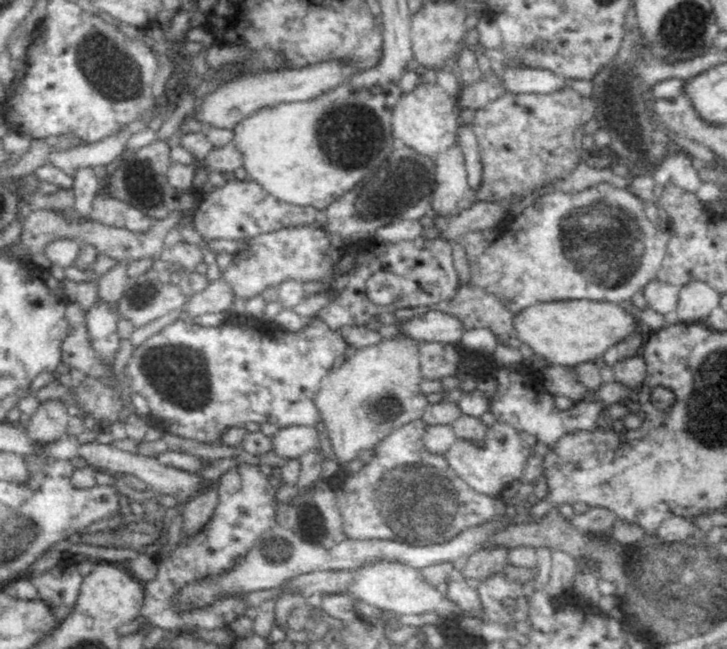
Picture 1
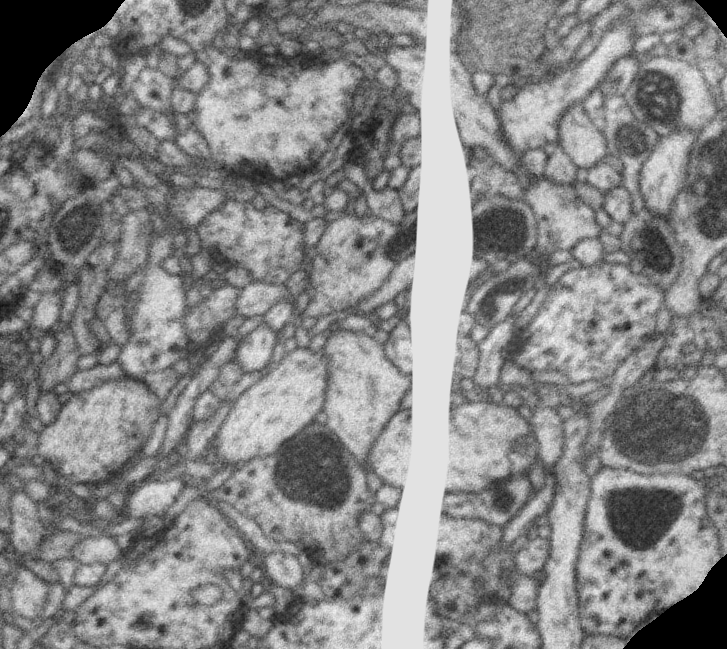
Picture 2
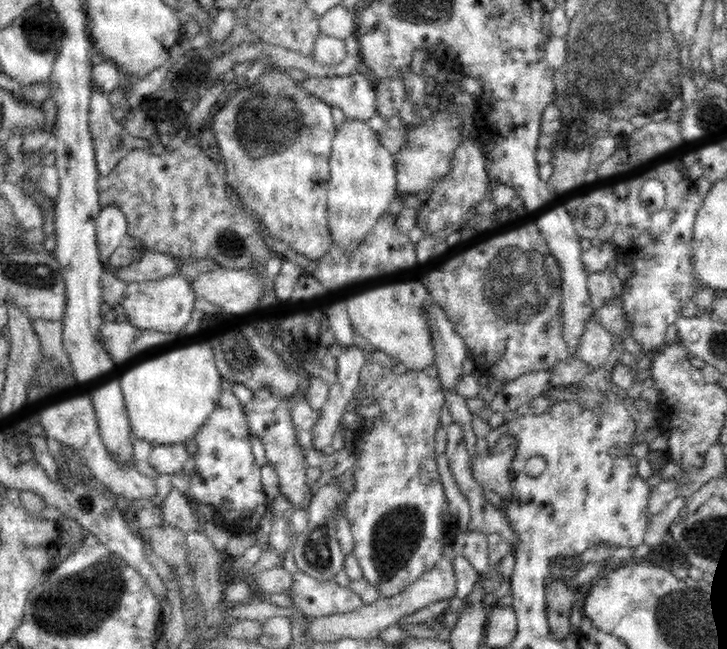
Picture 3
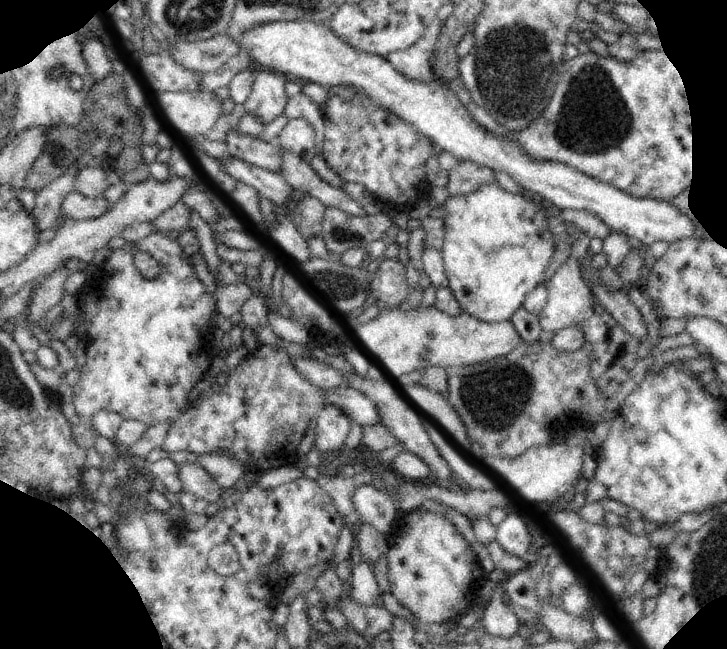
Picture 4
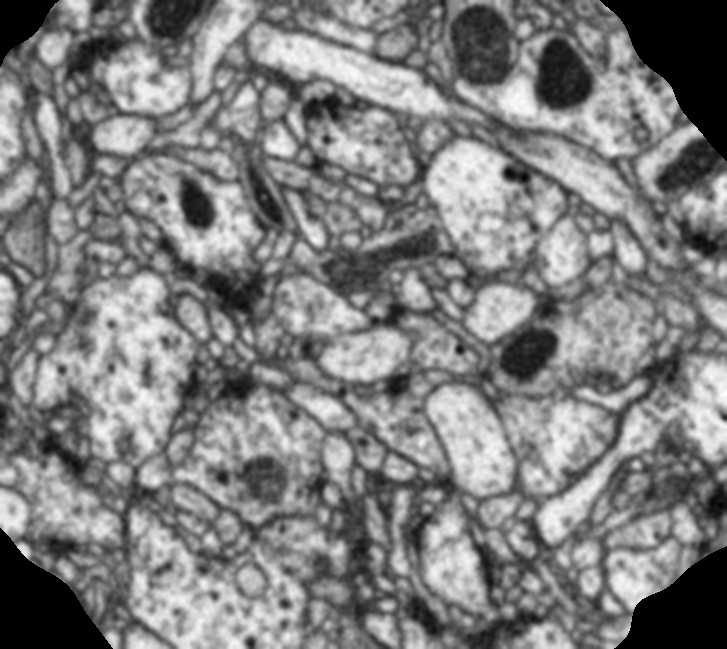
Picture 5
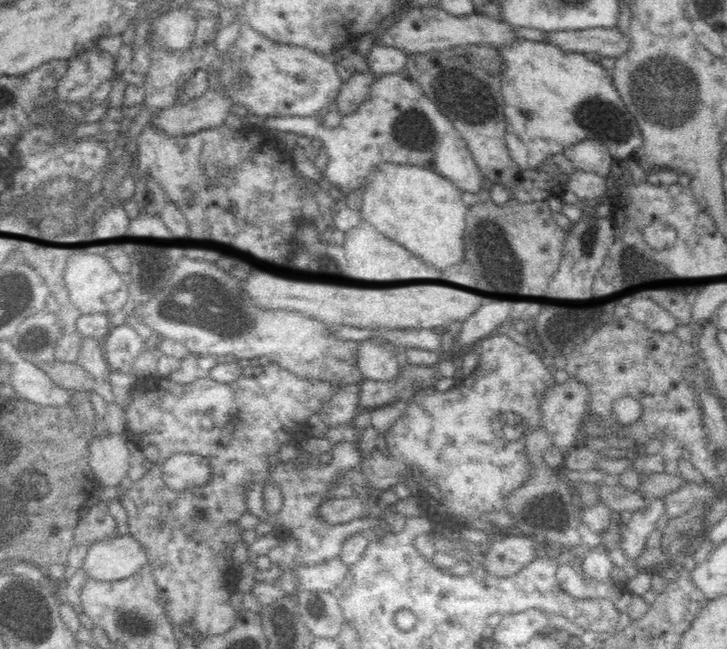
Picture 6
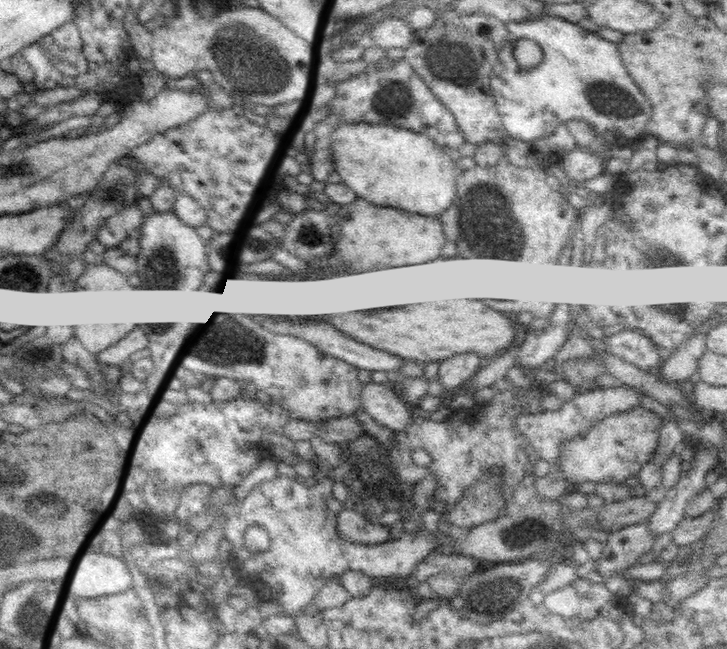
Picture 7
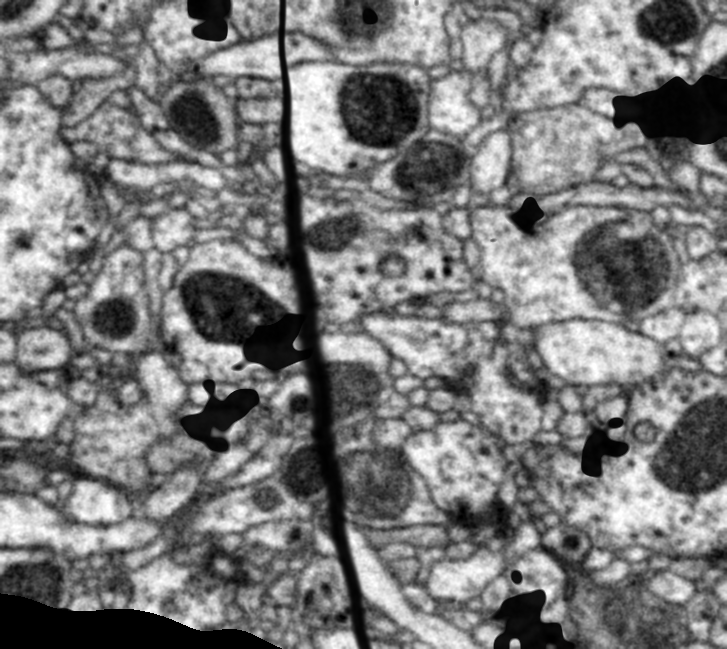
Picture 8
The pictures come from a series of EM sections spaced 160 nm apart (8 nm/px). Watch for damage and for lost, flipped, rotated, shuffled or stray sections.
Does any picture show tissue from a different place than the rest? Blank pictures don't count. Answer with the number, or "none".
none

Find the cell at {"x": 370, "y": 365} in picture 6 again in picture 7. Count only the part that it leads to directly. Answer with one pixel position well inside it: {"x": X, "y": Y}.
{"x": 380, "y": 401}

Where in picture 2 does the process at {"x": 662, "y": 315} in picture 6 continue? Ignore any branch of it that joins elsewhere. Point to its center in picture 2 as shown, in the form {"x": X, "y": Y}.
{"x": 153, "y": 499}

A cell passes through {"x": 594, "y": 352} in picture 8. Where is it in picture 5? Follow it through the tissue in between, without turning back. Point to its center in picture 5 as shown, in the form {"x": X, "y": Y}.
{"x": 465, "y": 420}

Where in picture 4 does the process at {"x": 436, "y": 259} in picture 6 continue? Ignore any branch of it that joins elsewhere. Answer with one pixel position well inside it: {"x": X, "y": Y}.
{"x": 497, "y": 248}

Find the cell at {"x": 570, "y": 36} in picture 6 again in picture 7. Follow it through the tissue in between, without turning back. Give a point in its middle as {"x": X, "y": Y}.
{"x": 625, "y": 14}

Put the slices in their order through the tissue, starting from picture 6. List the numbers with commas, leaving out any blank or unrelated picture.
6, 7, 2, 4, 5, 3, 1, 8

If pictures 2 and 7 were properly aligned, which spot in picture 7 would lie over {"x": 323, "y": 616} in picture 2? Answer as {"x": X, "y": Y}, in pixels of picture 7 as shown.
{"x": 585, "y": 121}

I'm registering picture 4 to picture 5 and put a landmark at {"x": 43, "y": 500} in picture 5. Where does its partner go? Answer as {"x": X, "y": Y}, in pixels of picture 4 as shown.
{"x": 29, "y": 446}

